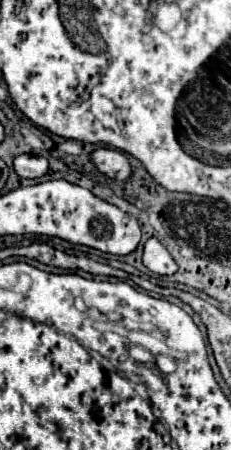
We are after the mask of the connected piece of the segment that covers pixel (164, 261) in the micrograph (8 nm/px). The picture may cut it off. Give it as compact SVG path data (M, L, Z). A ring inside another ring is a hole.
M150 237L146 241L142 261L152 273L158 273L158 275L174 275L178 271L176 261L172 259L168 249L156 237Z

